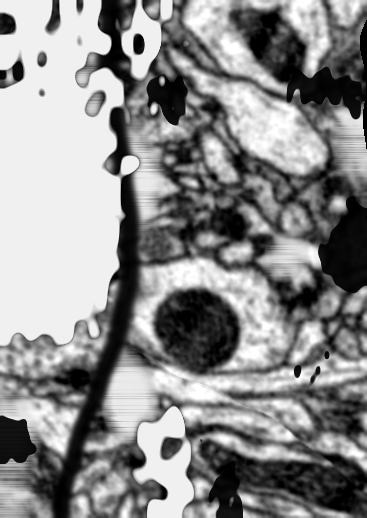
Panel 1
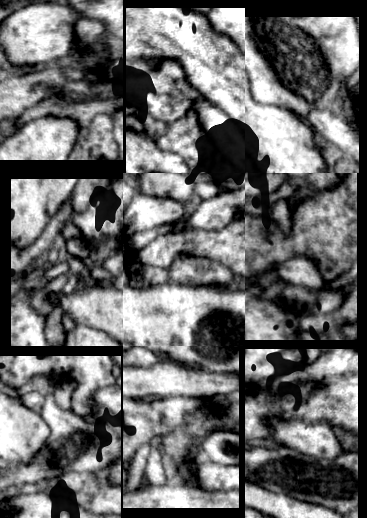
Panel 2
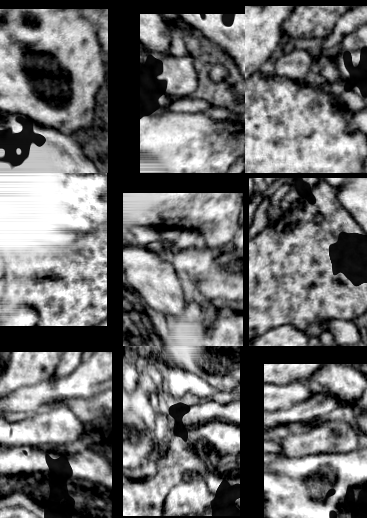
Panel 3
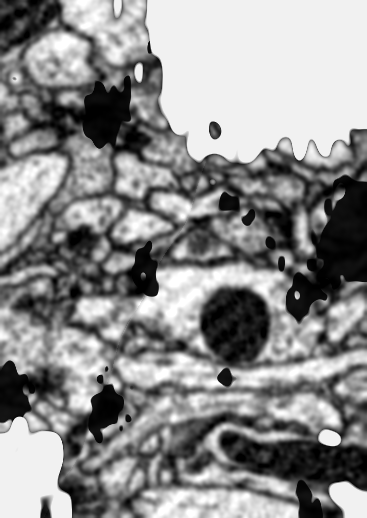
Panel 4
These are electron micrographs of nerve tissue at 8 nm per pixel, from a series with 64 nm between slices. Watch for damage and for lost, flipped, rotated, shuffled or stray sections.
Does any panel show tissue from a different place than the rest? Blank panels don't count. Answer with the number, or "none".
none

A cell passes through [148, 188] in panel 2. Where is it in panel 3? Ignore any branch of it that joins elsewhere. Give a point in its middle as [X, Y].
[347, 383]

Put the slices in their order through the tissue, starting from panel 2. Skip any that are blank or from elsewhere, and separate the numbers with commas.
2, 4, 1, 3

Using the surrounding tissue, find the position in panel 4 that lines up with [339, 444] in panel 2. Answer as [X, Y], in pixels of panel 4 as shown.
[356, 429]

